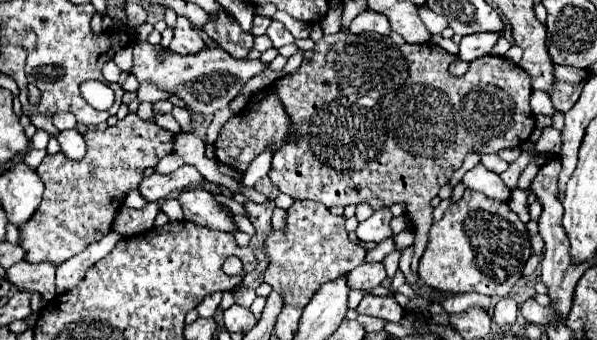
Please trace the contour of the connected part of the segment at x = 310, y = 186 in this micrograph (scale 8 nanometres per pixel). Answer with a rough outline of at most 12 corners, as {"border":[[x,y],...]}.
{"border":[[325,35],[273,83],[269,179],[325,207],[431,199],[535,129],[531,79]]}

